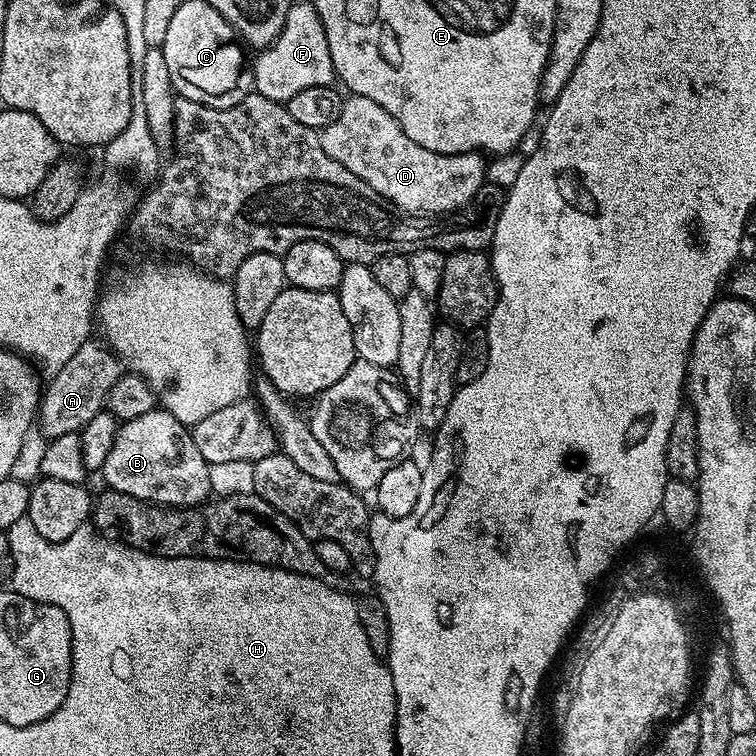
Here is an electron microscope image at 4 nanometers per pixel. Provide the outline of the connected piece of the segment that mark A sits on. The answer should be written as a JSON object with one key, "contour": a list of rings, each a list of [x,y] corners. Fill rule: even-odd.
{"contour":[[[89,338],[85,344],[78,346],[74,358],[62,366],[62,370],[51,373],[49,384],[45,383],[38,405],[38,428],[44,438],[53,440],[62,434],[79,432],[94,418],[94,414],[105,411],[110,386],[118,382],[122,375],[122,360],[107,343]]]}

